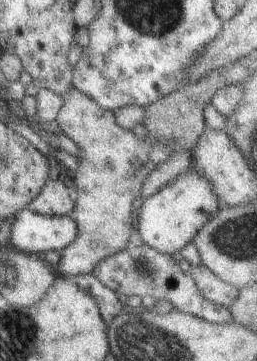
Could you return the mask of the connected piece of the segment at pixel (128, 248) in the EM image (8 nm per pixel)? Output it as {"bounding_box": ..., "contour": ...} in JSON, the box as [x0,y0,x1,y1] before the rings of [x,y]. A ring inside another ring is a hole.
{"bounding_box":[90,244,233,324],"contour":[[[128,244],[121,251],[102,259],[94,266],[90,274],[117,295],[123,295],[123,297],[137,295],[140,298],[150,295],[156,301],[159,299],[169,301],[173,309],[177,311],[194,315],[211,323],[228,324],[233,322],[230,311],[226,307],[207,301],[198,292],[193,278],[179,268],[176,257],[156,252],[148,245]]]}

